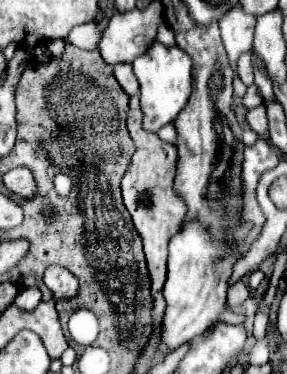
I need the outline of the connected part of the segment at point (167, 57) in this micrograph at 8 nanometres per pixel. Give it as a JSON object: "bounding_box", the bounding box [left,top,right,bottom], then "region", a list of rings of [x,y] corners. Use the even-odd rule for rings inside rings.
{"bounding_box":[132,42,192,132],"region":[[[160,42],[152,44],[144,56],[138,56],[132,62],[134,74],[140,82],[140,106],[144,112],[144,130],[146,132],[158,132],[162,126],[170,124],[178,112],[188,102],[188,96],[192,92],[192,60],[190,56],[180,50],[178,46],[166,48]]]}

